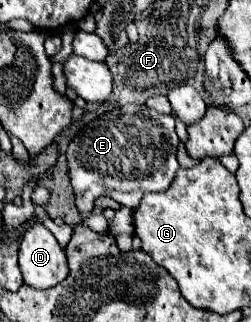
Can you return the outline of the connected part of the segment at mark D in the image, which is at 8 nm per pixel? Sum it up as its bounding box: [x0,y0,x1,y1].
[19,224,67,288]

